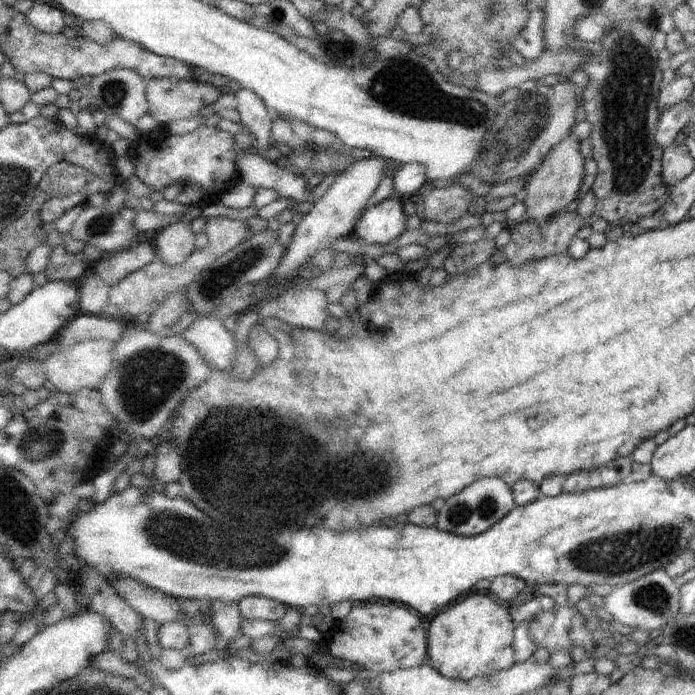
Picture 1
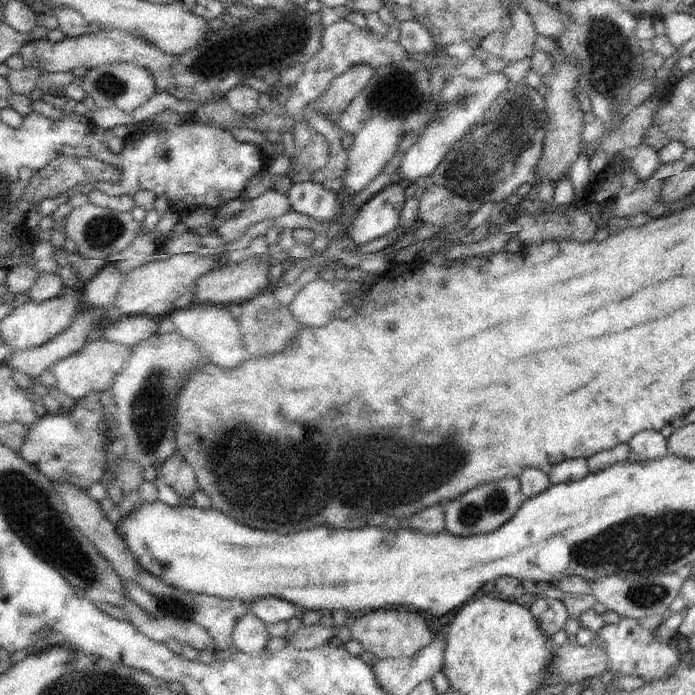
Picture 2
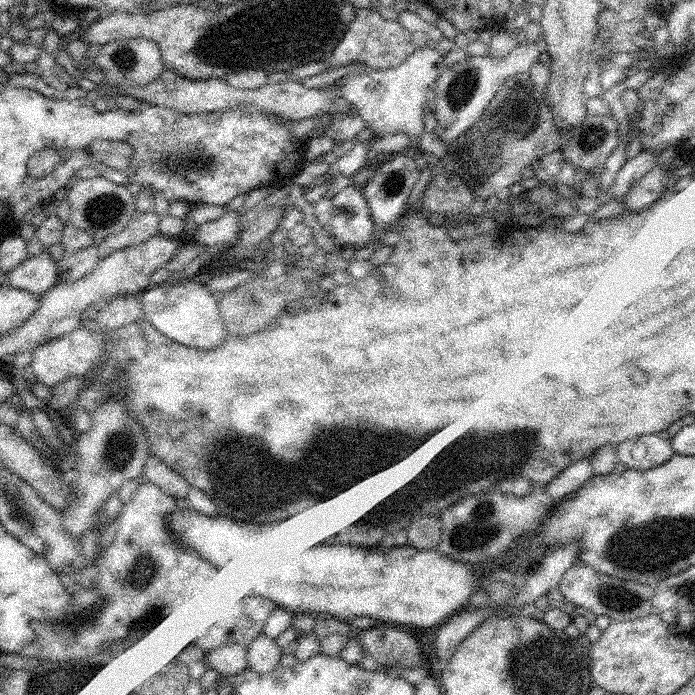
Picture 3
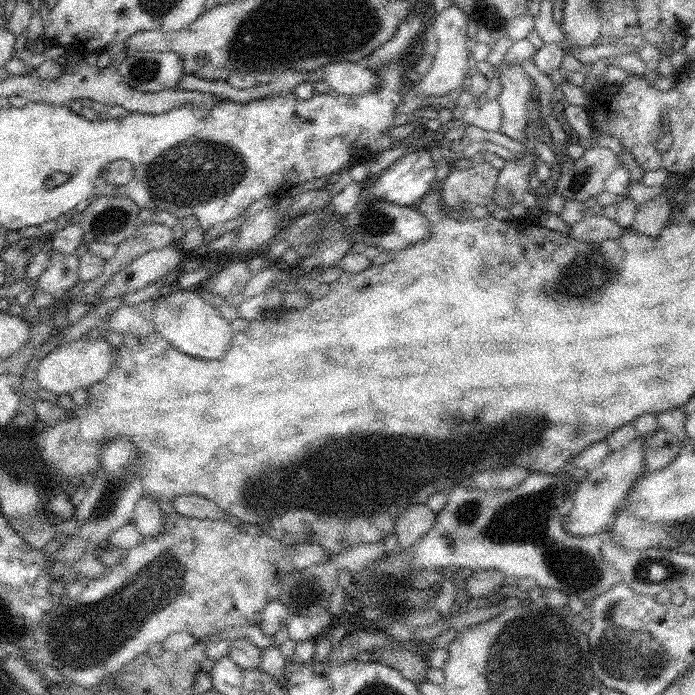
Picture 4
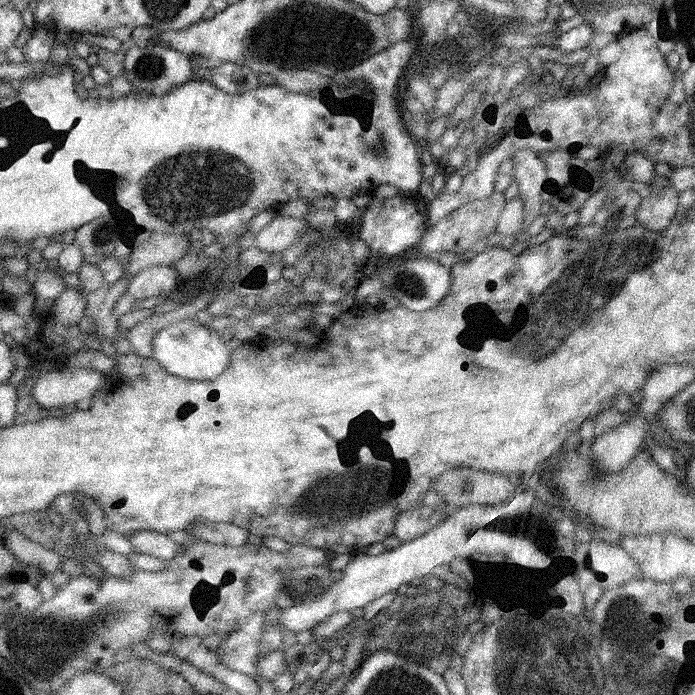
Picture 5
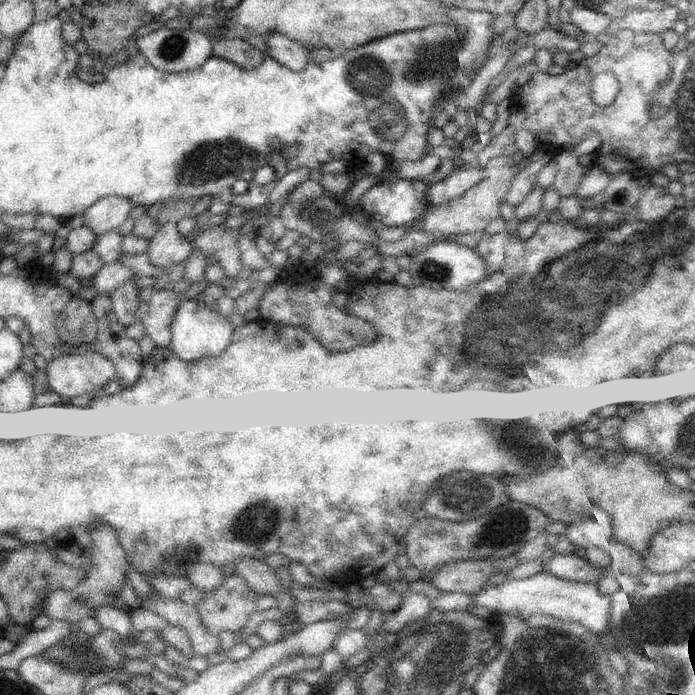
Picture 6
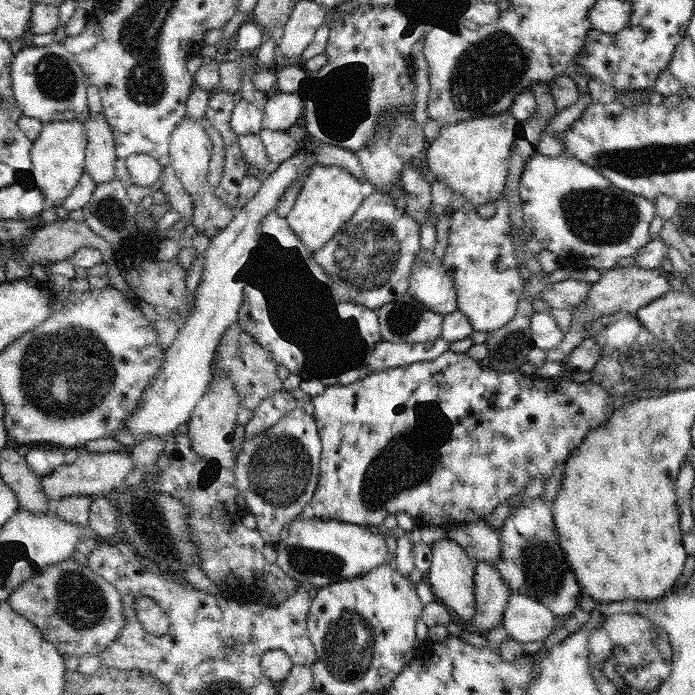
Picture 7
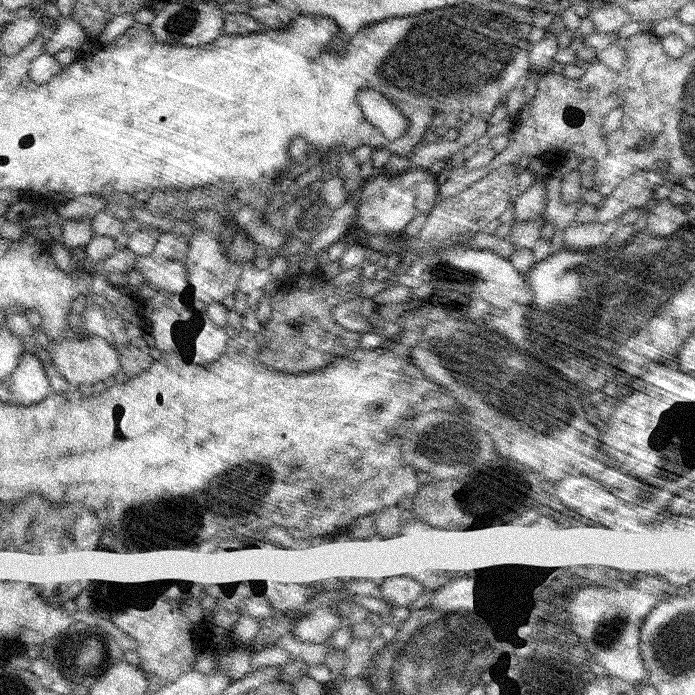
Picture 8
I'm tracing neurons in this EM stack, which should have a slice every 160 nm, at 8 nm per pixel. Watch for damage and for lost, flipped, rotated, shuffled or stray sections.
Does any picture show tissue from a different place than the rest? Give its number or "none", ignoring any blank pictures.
7

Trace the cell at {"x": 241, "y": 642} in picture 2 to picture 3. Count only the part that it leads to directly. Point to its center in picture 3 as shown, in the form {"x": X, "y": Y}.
{"x": 264, "y": 654}

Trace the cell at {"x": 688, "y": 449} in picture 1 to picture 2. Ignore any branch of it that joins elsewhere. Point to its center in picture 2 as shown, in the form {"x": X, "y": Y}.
{"x": 694, "y": 440}

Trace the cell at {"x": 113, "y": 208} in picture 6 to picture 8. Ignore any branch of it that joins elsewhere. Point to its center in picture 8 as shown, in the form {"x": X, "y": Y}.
{"x": 84, "y": 207}

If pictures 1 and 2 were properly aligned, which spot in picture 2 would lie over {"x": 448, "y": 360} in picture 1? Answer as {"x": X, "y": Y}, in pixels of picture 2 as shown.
{"x": 459, "y": 358}

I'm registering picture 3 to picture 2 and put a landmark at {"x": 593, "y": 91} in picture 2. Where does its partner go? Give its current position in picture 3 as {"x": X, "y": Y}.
{"x": 594, "y": 76}

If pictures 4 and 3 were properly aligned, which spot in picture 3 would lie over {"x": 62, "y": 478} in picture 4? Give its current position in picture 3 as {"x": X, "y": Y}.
{"x": 48, "y": 468}

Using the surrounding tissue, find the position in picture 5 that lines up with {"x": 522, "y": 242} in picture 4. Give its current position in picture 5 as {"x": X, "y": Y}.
{"x": 519, "y": 267}

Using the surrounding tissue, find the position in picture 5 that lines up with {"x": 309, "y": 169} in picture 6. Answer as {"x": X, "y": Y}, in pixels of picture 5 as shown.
{"x": 307, "y": 197}

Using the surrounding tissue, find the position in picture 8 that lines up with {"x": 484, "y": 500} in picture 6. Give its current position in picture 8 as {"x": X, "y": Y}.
{"x": 484, "y": 458}

